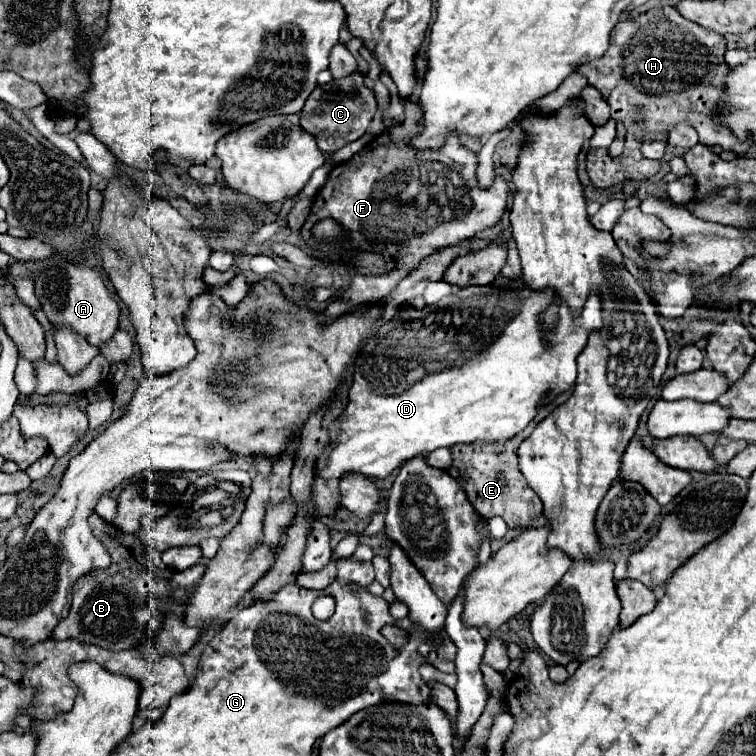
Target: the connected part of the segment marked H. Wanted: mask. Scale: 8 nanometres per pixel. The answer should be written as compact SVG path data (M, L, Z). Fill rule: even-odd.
M659 6L633 20L619 22L611 32L609 50L601 58L581 64L579 72L603 94L611 106L611 116L623 118L627 128L627 142L621 156L613 158L605 148L591 148L587 152L587 172L597 188L611 188L623 180L647 180L655 176L661 164L641 154L641 136L651 132L667 134L679 122L693 126L701 144L721 146L737 154L745 154L751 148L751 138L739 140L723 124L719 110L719 100L725 96L725 76L731 72L729 64L725 64L725 38L691 24L673 6ZM635 106L647 108L647 118L641 124L631 114Z

